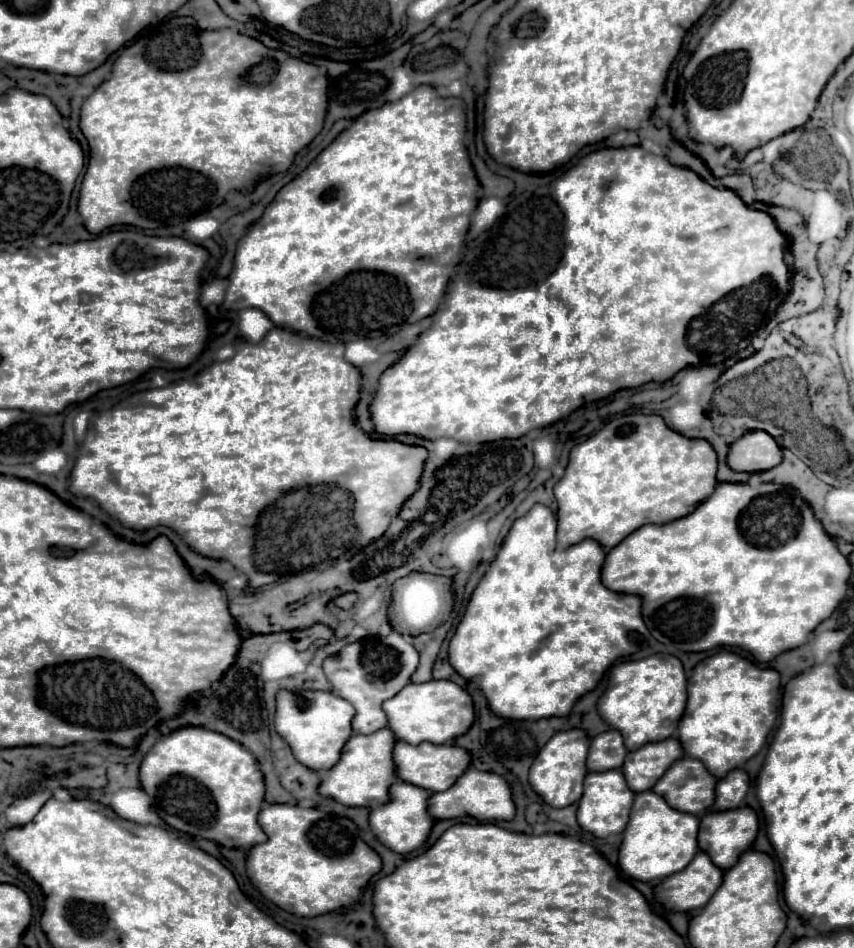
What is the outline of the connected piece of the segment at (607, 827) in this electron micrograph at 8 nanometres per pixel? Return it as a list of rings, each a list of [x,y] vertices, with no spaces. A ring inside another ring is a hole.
[[[604,771],[604,773],[588,773],[584,779],[584,793],[578,801],[576,819],[580,827],[596,837],[608,837],[612,833],[622,833],[628,823],[630,803],[634,801],[634,793],[626,787],[620,771]]]

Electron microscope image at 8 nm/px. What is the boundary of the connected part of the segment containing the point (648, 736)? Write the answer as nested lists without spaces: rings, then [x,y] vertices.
[[[674,655],[646,657],[638,661],[622,661],[610,669],[604,695],[598,701],[600,717],[622,733],[626,749],[634,751],[644,743],[668,739],[686,707],[686,677],[680,659]]]

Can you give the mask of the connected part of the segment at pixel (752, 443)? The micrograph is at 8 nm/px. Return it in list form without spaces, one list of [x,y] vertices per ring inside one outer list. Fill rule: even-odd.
[[[748,431],[730,445],[726,463],[732,471],[758,473],[780,465],[782,449],[766,431]]]

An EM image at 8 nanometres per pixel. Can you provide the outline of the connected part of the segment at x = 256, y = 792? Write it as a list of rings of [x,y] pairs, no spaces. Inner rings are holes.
[[[182,727],[162,737],[144,755],[140,763],[140,783],[142,791],[152,799],[156,813],[174,829],[188,833],[192,837],[204,837],[224,847],[252,847],[264,843],[268,837],[258,825],[258,811],[264,801],[264,779],[258,763],[250,751],[240,743],[218,735],[216,731],[206,731],[204,727]]]

